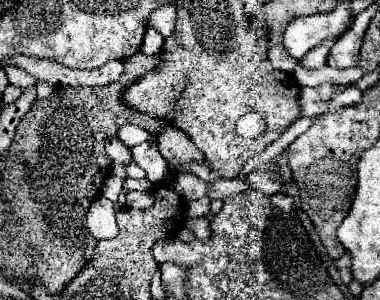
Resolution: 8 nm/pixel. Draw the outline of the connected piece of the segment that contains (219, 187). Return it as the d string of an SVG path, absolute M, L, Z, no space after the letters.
M242 174L238 178L232 178L232 180L216 180L208 188L208 198L224 200L224 198L240 194L240 192L244 192L248 188L250 188L250 184L248 184L248 176L246 174Z

